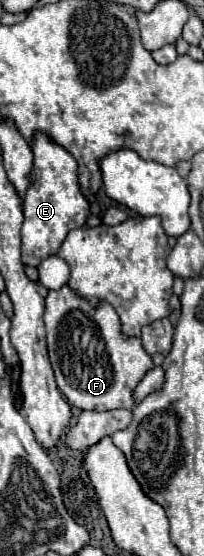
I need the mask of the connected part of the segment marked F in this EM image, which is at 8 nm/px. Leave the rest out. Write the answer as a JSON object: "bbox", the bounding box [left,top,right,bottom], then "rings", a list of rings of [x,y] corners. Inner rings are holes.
{"bbox":[45,285,155,411],"rings":[[[65,285],[57,291],[49,291],[47,295],[45,327],[49,359],[55,371],[57,387],[71,405],[83,411],[135,407],[133,389],[155,365],[139,339],[121,337],[119,315],[109,303],[101,303],[95,309]]]}

